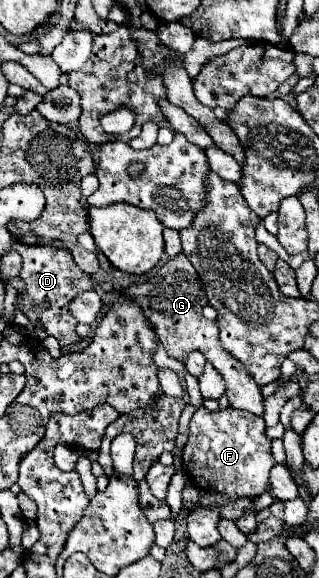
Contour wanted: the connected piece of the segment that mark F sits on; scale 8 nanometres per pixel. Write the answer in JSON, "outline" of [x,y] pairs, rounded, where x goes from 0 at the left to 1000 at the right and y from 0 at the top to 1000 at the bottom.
{"outline":[[[627,702],[596,727],[596,758],[589,758],[589,768],[577,772],[577,817],[583,817],[589,830],[633,848],[665,848],[721,865],[746,865],[765,858],[803,862],[846,848],[840,824],[846,824],[846,810],[859,806],[859,792],[846,785],[846,768],[853,768],[853,761],[834,761],[834,734],[815,720],[759,713],[740,706],[652,713],[639,702]]]}

